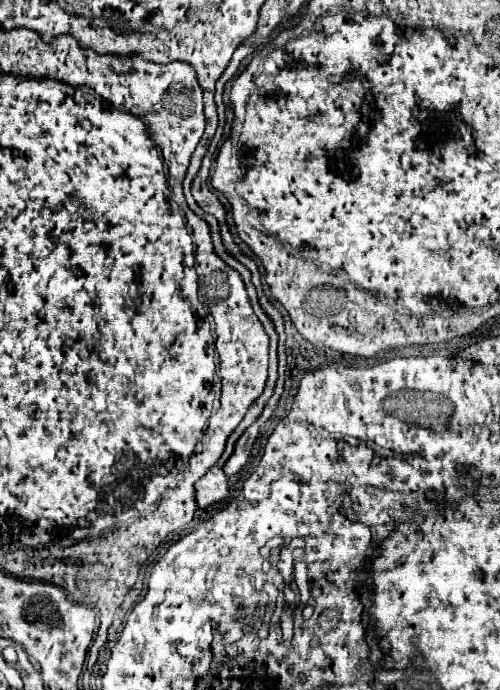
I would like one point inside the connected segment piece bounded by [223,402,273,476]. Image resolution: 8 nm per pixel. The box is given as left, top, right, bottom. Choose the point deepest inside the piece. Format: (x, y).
(245, 443)

